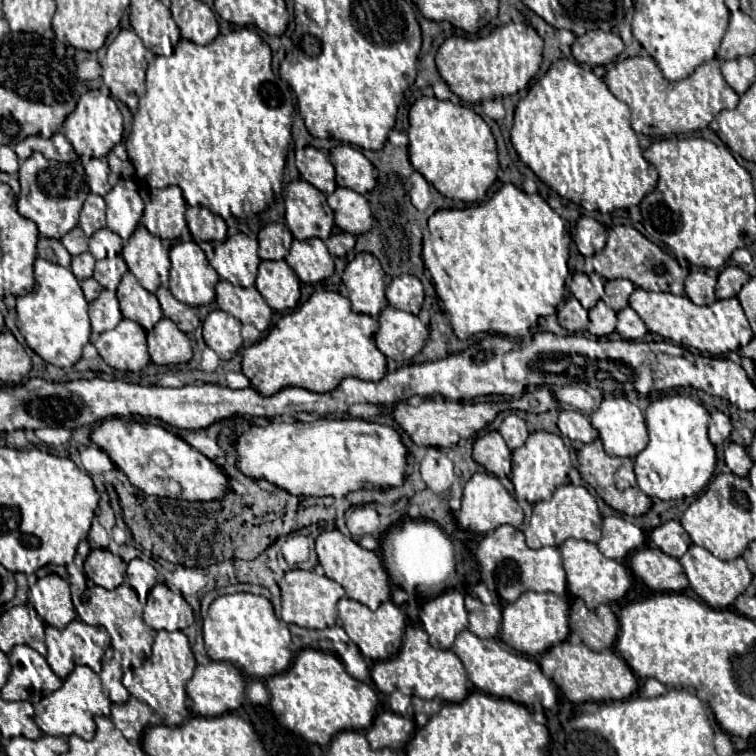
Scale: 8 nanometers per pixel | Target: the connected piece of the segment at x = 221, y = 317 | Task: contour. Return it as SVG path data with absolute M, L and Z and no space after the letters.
M212 310L206 320L204 320L204 340L206 344L222 358L222 360L230 360L236 356L236 352L242 348L242 336L240 336L240 328L242 324L222 312L222 310Z

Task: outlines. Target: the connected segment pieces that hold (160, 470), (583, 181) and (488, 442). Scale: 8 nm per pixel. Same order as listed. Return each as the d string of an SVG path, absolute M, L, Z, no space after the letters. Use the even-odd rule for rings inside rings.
M110 418L90 432L90 440L110 456L114 466L128 476L132 486L146 494L206 502L218 500L228 492L226 474L210 458L158 424Z
M556 60L516 104L512 144L520 160L562 198L586 210L630 208L656 188L656 168L642 156L630 126L630 108L592 70L572 60Z
M496 430L486 432L474 442L474 460L498 478L510 476L512 452Z

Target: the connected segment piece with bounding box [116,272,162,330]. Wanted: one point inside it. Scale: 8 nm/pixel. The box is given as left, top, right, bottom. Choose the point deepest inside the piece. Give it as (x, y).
(138, 304)

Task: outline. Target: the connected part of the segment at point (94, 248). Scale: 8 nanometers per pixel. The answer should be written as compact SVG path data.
M102 228L90 236L90 254L95 260L102 260L110 254L120 254L122 252L122 238L108 228Z

